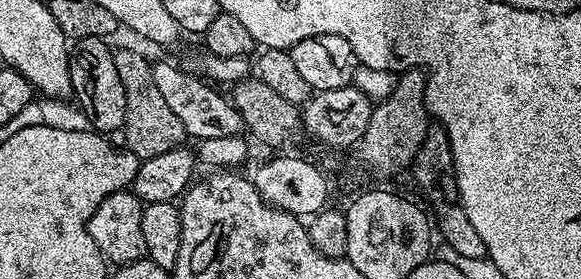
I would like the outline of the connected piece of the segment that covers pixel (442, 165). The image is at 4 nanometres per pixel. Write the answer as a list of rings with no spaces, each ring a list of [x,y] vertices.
[[[432,125],[426,130],[424,141],[416,153],[412,164],[414,171],[414,183],[422,190],[422,195],[426,198],[425,206],[438,214],[438,223],[436,219],[436,231],[442,234],[442,243],[447,247],[456,249],[460,257],[480,257],[486,258],[484,241],[476,234],[476,229],[472,229],[472,221],[468,221],[466,214],[462,212],[458,201],[458,186],[454,176],[454,162],[452,161],[452,149],[446,136],[444,128]]]

